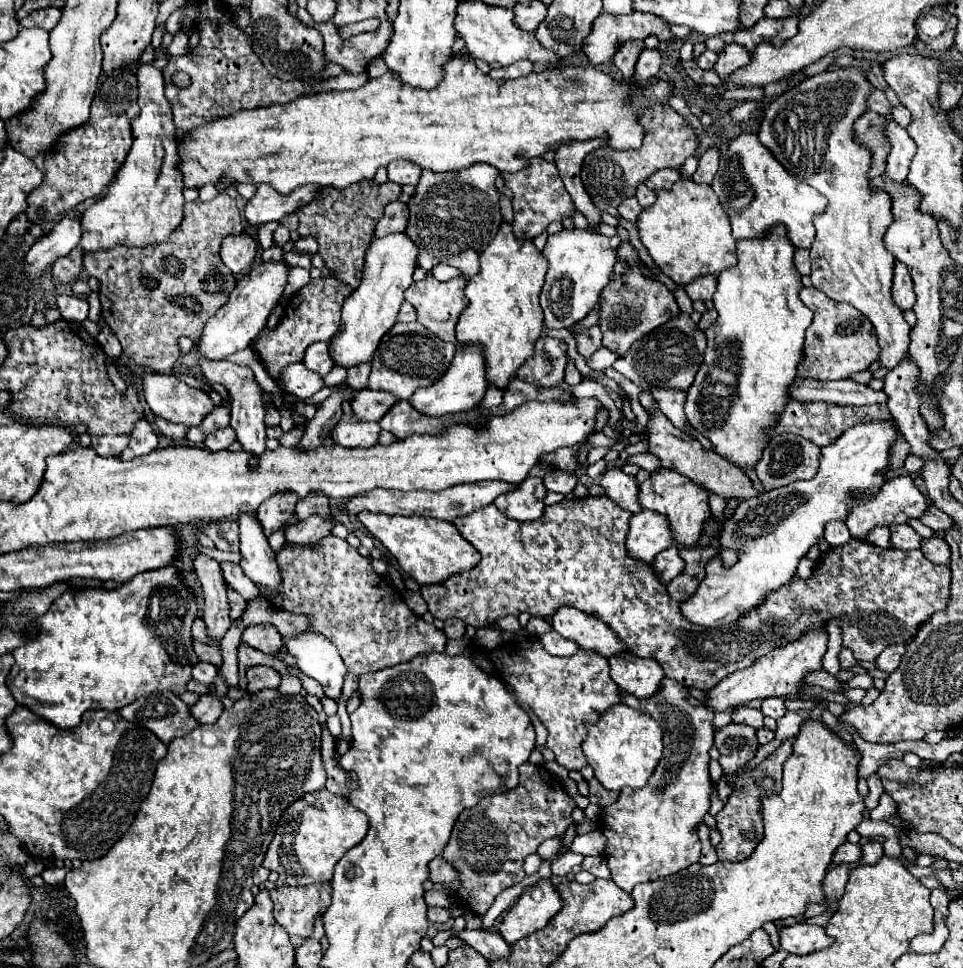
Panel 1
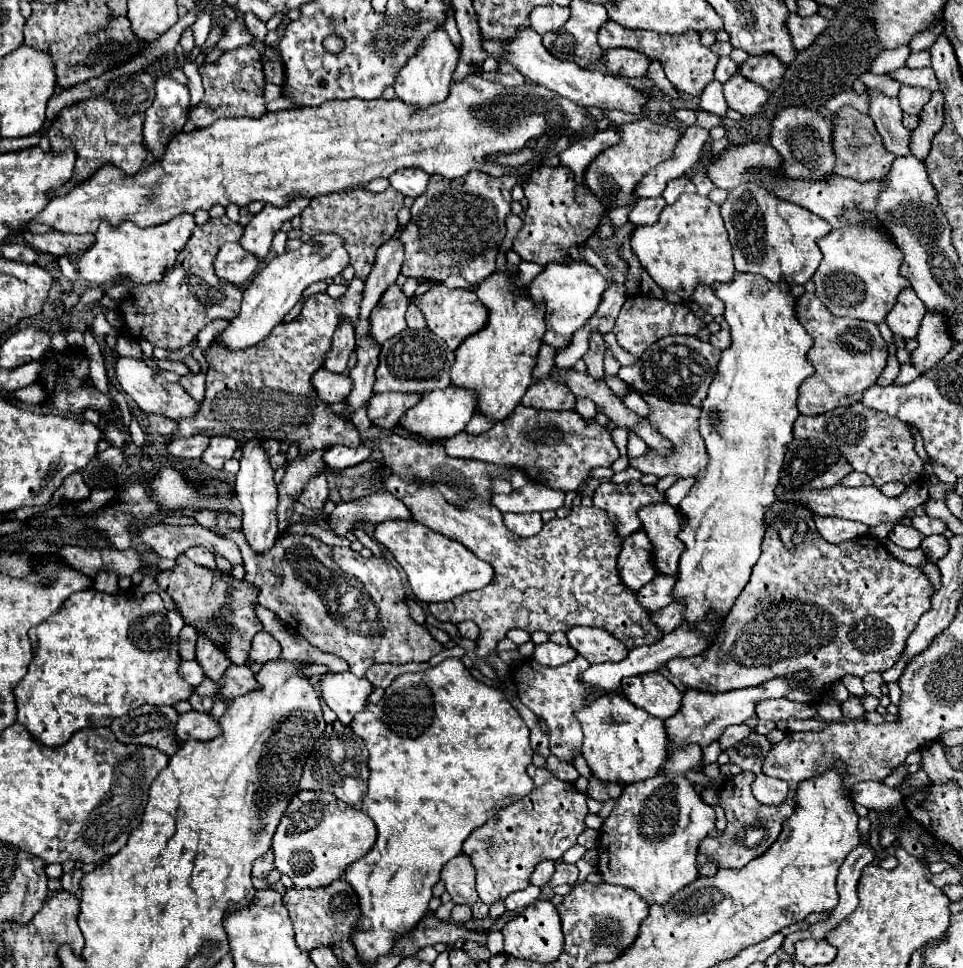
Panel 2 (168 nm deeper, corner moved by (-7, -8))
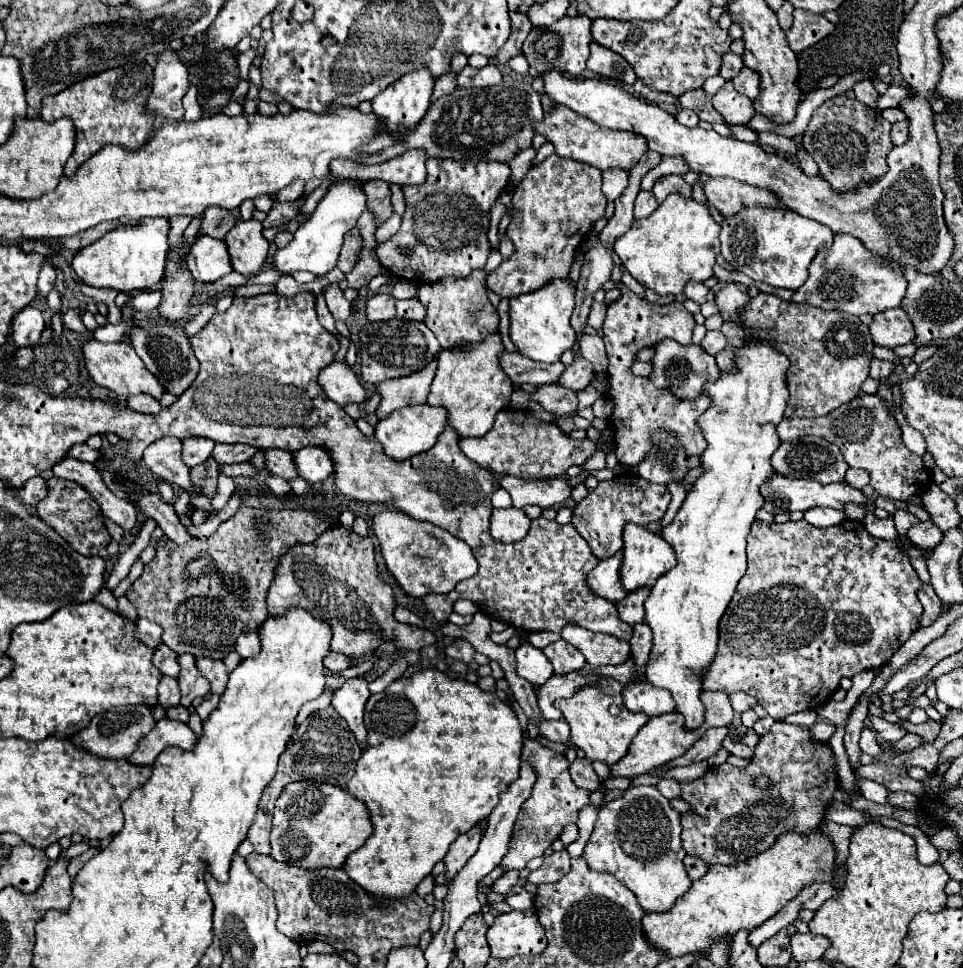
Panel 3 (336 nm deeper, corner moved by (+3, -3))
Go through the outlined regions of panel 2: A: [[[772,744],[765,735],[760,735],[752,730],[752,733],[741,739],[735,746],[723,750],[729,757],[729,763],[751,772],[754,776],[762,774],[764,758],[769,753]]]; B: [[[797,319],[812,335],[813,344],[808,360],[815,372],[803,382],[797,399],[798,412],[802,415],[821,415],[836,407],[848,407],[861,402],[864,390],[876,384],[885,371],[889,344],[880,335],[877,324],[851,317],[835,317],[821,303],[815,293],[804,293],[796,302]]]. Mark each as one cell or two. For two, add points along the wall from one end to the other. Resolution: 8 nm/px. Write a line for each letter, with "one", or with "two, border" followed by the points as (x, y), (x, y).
A: one
B: one

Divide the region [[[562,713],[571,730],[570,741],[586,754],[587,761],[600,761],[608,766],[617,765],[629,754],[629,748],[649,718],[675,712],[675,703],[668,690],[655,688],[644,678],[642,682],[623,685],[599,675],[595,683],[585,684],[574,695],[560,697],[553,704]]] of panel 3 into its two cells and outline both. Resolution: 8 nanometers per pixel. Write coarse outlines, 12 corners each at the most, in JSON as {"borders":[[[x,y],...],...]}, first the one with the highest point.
{"borders":[[[599,675],[554,701],[587,761],[617,765],[649,720]],[[642,682],[624,685],[627,710],[649,718],[675,712],[668,690]]]}

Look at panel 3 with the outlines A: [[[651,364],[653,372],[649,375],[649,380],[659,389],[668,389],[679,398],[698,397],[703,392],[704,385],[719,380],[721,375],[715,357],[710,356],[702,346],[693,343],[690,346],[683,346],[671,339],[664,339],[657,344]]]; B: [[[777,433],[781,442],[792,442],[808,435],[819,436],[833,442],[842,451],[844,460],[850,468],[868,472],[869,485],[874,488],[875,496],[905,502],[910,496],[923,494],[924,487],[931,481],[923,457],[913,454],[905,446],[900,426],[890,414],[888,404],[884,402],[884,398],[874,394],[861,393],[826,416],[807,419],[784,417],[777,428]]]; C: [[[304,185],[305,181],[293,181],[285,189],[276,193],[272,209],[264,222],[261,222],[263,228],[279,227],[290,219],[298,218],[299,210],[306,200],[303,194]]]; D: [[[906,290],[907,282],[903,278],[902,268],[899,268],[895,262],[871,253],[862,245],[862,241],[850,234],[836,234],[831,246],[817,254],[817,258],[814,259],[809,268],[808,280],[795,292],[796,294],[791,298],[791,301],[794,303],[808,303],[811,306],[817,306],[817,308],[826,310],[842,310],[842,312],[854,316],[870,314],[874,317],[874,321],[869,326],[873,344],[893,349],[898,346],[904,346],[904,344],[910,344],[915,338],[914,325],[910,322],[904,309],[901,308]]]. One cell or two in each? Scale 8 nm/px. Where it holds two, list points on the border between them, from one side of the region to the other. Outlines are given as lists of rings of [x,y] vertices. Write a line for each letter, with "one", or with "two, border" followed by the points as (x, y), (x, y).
A: one
B: one
C: two, border (302, 194), (293, 201), (275, 203)
D: two, border (900, 307), (889, 307), (873, 316)

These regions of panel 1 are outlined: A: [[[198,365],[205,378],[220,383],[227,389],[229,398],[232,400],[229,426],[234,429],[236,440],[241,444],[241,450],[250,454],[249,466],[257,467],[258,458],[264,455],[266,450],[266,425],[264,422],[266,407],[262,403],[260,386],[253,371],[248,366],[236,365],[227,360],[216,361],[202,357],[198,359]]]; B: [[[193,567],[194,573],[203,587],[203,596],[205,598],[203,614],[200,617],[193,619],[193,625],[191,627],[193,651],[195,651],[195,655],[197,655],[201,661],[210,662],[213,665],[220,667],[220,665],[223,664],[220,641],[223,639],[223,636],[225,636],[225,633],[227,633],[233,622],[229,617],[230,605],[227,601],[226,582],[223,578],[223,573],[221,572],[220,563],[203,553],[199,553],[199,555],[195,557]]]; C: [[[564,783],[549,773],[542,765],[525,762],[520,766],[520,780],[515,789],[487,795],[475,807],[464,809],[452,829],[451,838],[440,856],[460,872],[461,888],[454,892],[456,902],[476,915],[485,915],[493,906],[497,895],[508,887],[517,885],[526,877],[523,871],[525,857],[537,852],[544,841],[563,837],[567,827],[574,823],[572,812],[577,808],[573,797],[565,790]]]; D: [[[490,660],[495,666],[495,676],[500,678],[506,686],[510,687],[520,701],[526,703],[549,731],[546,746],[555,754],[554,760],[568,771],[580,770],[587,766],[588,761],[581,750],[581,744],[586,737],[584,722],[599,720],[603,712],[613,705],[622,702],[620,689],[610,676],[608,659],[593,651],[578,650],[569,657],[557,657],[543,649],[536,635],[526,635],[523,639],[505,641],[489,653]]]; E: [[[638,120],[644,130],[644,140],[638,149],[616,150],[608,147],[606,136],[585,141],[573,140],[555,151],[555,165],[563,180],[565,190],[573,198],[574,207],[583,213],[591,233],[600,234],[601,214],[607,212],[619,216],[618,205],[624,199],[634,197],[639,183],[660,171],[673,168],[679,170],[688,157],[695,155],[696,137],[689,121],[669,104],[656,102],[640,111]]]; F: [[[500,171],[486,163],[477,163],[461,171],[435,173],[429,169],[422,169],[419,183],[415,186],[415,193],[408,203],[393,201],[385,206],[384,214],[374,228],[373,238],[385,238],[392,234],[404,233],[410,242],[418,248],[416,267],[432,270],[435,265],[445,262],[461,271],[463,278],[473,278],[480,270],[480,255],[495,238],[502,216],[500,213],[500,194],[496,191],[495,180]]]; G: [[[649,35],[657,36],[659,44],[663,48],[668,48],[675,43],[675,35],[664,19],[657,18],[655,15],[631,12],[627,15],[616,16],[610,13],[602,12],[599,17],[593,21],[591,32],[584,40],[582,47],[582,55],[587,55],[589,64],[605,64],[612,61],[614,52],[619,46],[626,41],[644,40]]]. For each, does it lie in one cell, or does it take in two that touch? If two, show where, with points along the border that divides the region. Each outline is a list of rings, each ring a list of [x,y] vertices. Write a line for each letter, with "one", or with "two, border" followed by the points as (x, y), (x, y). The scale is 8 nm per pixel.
A: one
B: two, border (200, 617), (205, 627), (205, 635), (212, 641), (219, 642)
C: one
D: one
E: two, border (606, 145), (595, 148), (583, 158), (579, 173), (584, 189), (592, 203), (601, 212)
F: two, border (406, 204), (406, 218), (404, 232)
G: one

